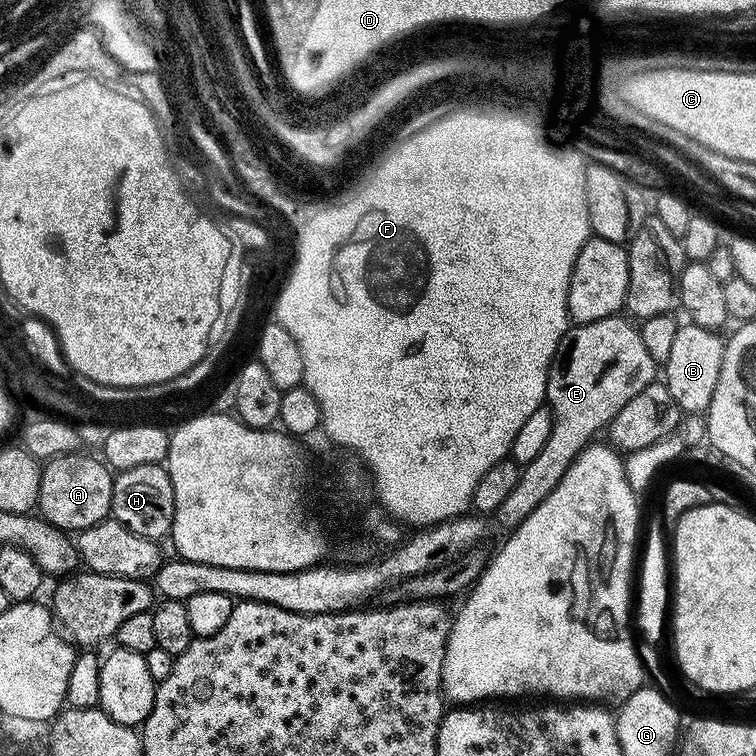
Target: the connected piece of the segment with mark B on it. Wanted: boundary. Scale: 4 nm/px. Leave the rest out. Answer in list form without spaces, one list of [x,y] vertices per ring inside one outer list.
[[[691,322],[680,324],[670,354],[662,362],[662,383],[668,387],[672,401],[681,413],[707,413],[710,398],[714,398],[714,386],[718,386],[718,374],[722,374],[725,337],[719,331],[711,332]]]

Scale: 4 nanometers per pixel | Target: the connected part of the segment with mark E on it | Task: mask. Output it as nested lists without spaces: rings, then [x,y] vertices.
[[[617,314],[598,322],[576,324],[564,333],[544,391],[546,407],[552,411],[552,433],[546,446],[542,446],[542,454],[520,468],[518,486],[510,490],[510,498],[494,513],[494,519],[504,530],[520,525],[548,497],[550,490],[558,486],[576,455],[593,443],[592,435],[603,433],[618,410],[657,379],[658,362],[646,350],[639,327],[622,317]]]

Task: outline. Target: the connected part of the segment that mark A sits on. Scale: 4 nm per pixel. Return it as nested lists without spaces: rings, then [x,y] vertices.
[[[74,451],[67,456],[54,456],[40,469],[39,515],[64,534],[78,534],[107,520],[112,510],[113,469],[103,459],[80,455]]]

